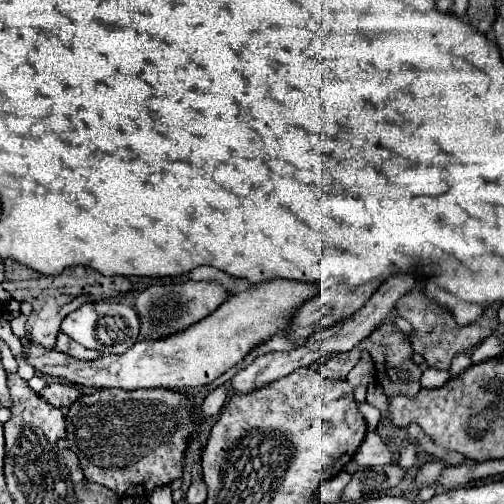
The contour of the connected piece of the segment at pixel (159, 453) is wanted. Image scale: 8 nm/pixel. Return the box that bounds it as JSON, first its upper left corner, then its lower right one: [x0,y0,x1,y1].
[66,388,196,496]

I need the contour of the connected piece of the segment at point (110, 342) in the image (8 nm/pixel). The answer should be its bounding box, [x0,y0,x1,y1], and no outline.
[62,302,138,354]

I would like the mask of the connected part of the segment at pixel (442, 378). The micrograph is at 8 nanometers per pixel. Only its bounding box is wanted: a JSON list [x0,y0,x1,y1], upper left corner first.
[420,368,450,388]

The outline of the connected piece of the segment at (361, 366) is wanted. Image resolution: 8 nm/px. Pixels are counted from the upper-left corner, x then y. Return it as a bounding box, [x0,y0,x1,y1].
[346,352,374,386]

